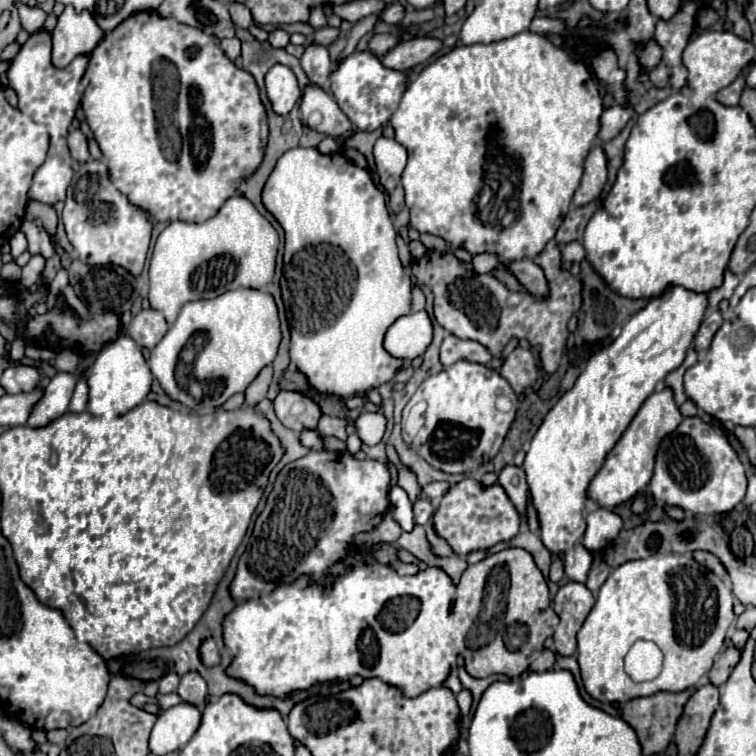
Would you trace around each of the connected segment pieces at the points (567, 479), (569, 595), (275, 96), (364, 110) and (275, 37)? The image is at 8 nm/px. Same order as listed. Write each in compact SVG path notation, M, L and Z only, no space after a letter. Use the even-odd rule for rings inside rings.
M669 285L659 297L651 299L623 323L617 339L591 355L573 389L545 415L525 455L523 469L533 505L539 513L541 539L551 553L561 555L561 551L582 540L585 487L589 487L589 479L601 469L605 455L629 427L643 401L683 363L687 347L707 311L707 297L707 293Z
M565 583L555 599L553 609L559 615L559 625L555 627L555 647L559 655L575 655L577 641L575 635L583 625L585 617L595 605L595 597L583 583Z
M273 65L265 75L265 85L269 101L279 115L287 115L301 97L295 73L285 65Z
M369 49L353 51L351 55L339 59L329 75L329 93L359 131L375 131L383 127L397 109L405 89L407 75L403 71L385 67L381 57Z
M275 29L269 33L269 39L267 39L273 47L285 47L289 43L289 33L283 31L283 29Z

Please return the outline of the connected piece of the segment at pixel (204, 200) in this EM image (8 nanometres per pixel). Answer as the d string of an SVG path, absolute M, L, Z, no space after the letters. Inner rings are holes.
M143 11L143 13L137 13L137 15L131 15L129 19L125 19L125 23L121 23L121 27L115 27L111 33L105 35L105 41L101 41L95 49L93 49L93 57L89 61L89 67L87 67L87 73L85 73L85 79L89 79L89 87L85 89L85 95L83 95L83 113L85 113L85 119L93 131L93 137L95 141L99 143L101 147L101 153L103 153L103 159L107 161L107 169L109 169L109 179L111 183L129 199L131 205L139 207L141 211L145 211L153 223L159 223L159 221L187 221L187 223L203 223L211 217L217 215L217 211L223 207L223 203L233 197L233 195L239 195L239 185L243 179L251 177L261 161L263 161L263 155L265 155L265 147L267 147L267 135L269 135L269 127L267 127L267 113L265 113L265 107L261 105L261 97L259 97L259 89L257 89L257 83L253 79L251 73L239 69L221 49L219 45L213 41L211 35L205 35L201 29L195 29L195 27L189 27L189 25L183 25L183 23L177 23L175 19L163 19L159 17L155 11ZM157 59L169 59L175 63L177 71L179 71L179 81L181 81L181 105L177 109L177 125L179 125L179 131L181 131L181 137L183 137L183 147L181 147L181 153L177 157L175 163L167 161L161 145L159 145L159 133L157 133L157 121L155 121L155 113L153 113L153 89L151 89L151 69L153 69L153 63Z

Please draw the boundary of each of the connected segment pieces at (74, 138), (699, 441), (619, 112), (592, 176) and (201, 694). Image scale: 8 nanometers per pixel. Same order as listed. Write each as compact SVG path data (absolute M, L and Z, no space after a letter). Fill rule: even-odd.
M71 129L69 137L67 137L67 143L69 143L69 149L71 149L71 157L75 161L85 163L85 161L91 159L89 147L87 147L87 141L85 141L85 135L79 129Z
M695 415L685 417L673 433L663 437L655 455L655 469L649 489L653 499L661 503L677 505L699 515L715 515L727 513L743 501L747 477L743 463L725 435L717 433L711 425L701 421L699 415Z
M611 105L607 107L603 113L601 113L601 119L599 119L599 133L597 133L597 139L599 141L609 141L613 137L619 135L619 131L625 127L625 123L631 119L633 115L633 105Z
M595 145L585 159L585 173L583 173L581 185L573 195L573 203L575 205L591 203L601 195L605 183L607 183L607 157L601 145Z
M191 671L191 673L185 673L181 677L177 693L179 693L179 697L185 703L201 707L205 703L205 697L207 697L207 683L205 683L205 679L197 671Z

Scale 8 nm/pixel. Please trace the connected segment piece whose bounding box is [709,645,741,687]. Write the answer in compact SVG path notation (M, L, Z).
M733 645L725 647L725 649L717 655L717 659L715 659L715 663L713 663L711 671L709 671L709 679L711 679L711 683L713 683L715 687L723 685L725 679L729 679L733 667L739 663L739 655L741 655L741 651L739 651L737 647L733 647Z

